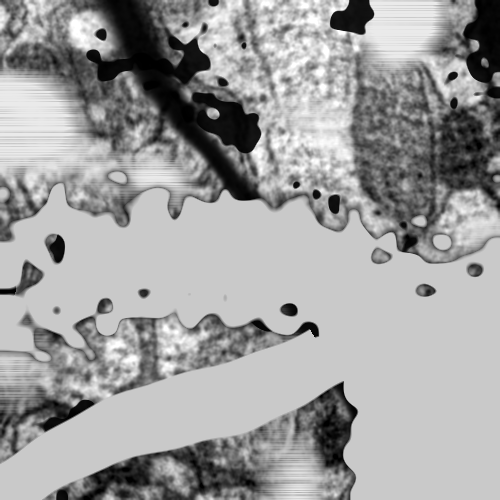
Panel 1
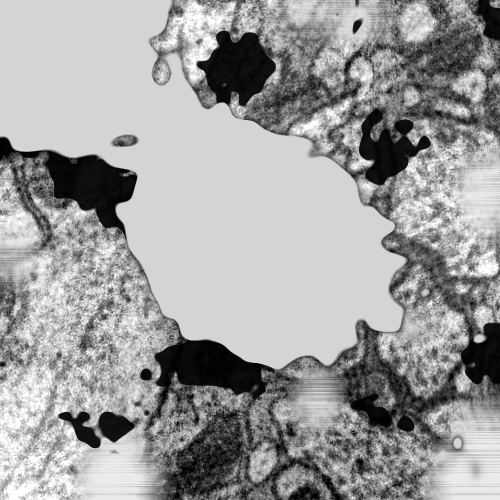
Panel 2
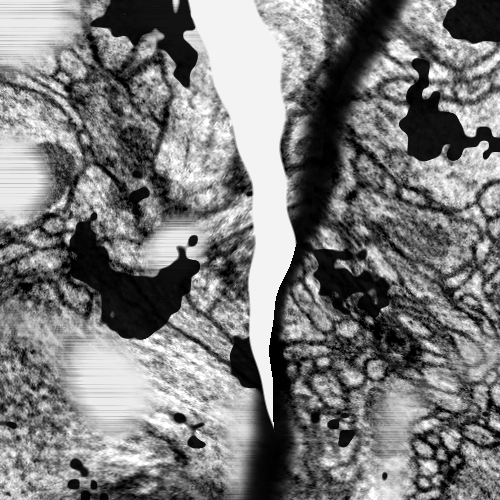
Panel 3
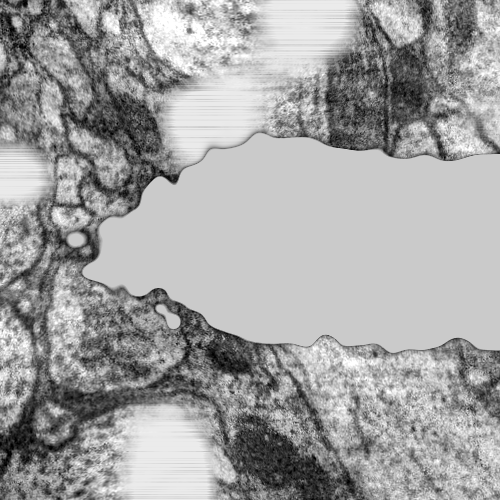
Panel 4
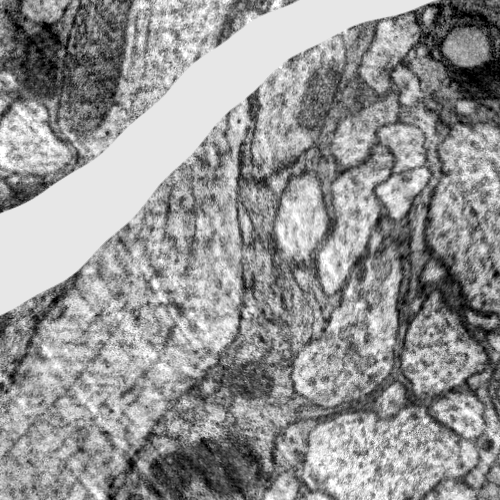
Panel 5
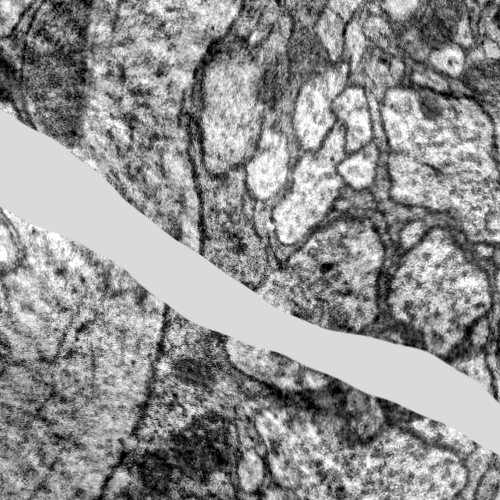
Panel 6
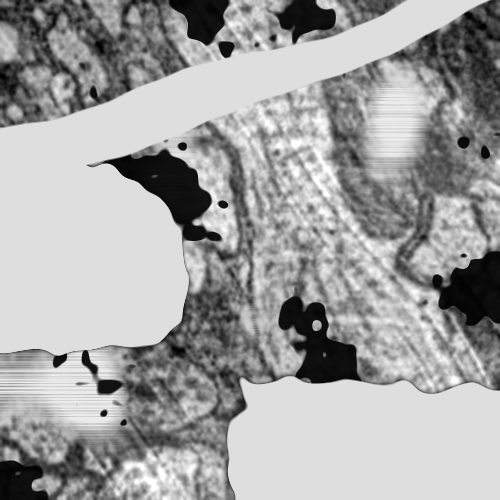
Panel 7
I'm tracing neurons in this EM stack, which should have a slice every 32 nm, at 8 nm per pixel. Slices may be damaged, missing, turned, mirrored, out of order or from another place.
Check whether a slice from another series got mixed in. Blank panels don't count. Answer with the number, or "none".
3

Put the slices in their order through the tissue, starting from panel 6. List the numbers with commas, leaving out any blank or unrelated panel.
6, 2, 7, 4, 5, 1

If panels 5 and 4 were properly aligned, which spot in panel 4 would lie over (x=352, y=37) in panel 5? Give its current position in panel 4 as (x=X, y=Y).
(x=95, y=59)

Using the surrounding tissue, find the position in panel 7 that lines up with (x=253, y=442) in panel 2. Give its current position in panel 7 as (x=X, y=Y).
(x=224, y=497)

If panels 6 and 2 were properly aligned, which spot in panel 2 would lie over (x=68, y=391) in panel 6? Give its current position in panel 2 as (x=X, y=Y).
(x=85, y=406)

